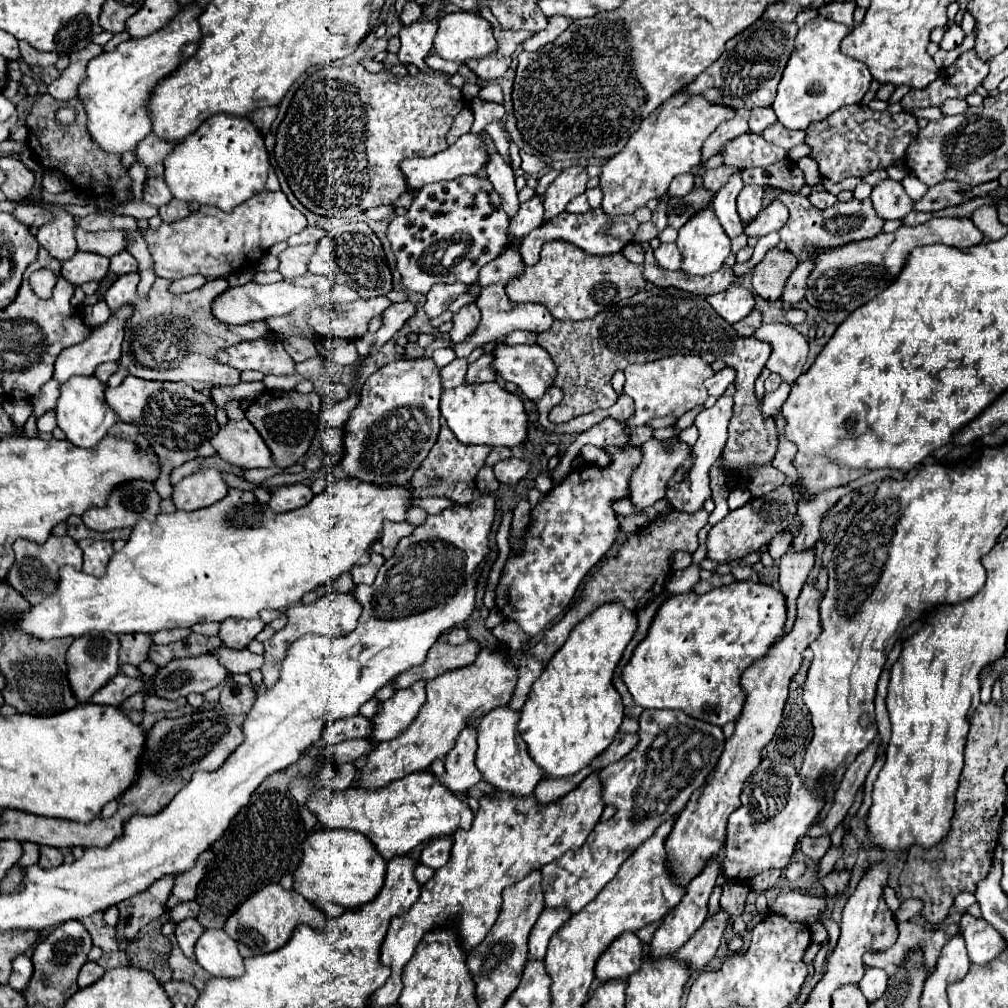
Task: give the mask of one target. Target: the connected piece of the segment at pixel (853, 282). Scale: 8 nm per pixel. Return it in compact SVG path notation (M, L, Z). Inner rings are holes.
M966 217L962 219L930 219L922 225L916 227L900 227L894 233L880 233L872 239L862 239L854 243L846 243L842 247L832 247L832 249L820 249L816 251L810 259L814 263L814 269L806 281L806 301L812 307L824 309L824 311L834 311L834 309L844 309L844 311L854 311L872 297L876 297L886 285L890 285L900 269L906 263L908 251L914 247L922 245L950 245L950 247L972 247L978 241L982 241L982 233L974 227L974 223Z

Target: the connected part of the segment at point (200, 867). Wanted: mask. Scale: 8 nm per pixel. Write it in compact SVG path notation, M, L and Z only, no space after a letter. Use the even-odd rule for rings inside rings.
M208 849L208 851L204 851L204 853L198 857L194 869L176 875L172 895L170 895L168 903L166 903L168 907L174 907L174 905L178 905L178 903L184 903L184 901L192 901L192 899L194 899L196 887L198 887L200 879L202 879L204 873L206 873L206 865L208 865L212 859L214 859L214 853Z

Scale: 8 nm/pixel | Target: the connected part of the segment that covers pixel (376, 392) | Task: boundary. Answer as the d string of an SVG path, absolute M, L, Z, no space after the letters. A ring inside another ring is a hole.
M428 357L398 359L378 369L362 385L362 397L344 425L344 459L340 463L348 477L368 483L404 485L430 453L440 433L440 369Z

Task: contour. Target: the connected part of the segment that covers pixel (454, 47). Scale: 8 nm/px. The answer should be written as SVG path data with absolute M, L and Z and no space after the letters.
M452 11L438 19L434 47L442 59L468 61L486 57L498 49L498 43L484 17L470 11Z

